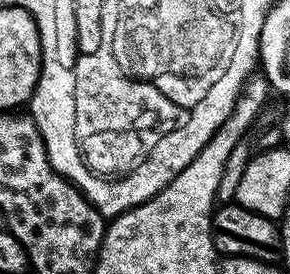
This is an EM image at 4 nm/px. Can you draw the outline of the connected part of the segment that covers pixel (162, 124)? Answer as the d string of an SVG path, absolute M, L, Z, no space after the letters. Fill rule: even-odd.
M103 43L89 55L80 57L74 63L73 80L76 81L73 128L79 140L99 132L133 129L146 115L152 115L152 121L162 135L184 129L190 120L190 110L170 101L152 81L129 76L110 43Z

